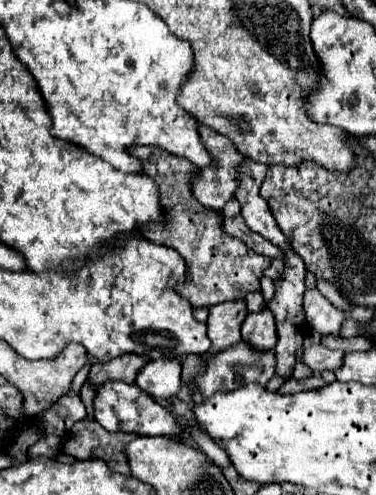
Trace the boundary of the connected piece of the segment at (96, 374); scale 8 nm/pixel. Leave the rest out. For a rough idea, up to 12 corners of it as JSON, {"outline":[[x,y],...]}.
{"outline":[[121,355],[93,363],[89,379],[99,387],[105,379],[135,381],[147,363],[145,355]]}

